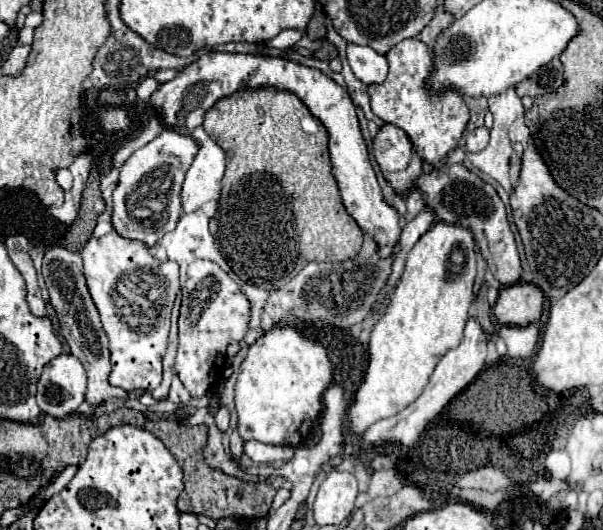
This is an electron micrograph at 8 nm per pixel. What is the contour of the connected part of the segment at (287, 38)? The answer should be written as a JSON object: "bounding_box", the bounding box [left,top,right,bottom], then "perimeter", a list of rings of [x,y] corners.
{"bounding_box":[261,30,303,48],"perimeter":[[[283,30],[281,34],[277,34],[275,38],[267,40],[267,42],[261,42],[269,48],[291,48],[293,44],[297,44],[297,40],[303,36],[301,30]]]}

